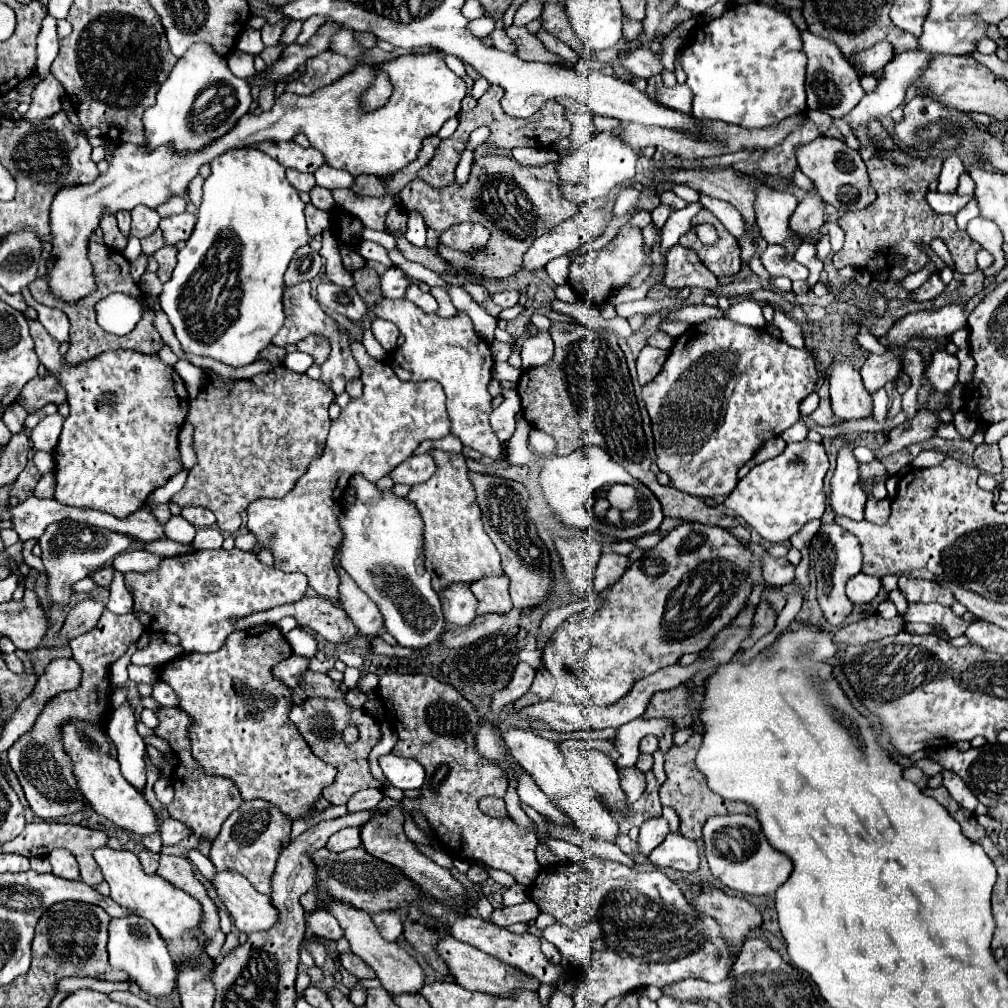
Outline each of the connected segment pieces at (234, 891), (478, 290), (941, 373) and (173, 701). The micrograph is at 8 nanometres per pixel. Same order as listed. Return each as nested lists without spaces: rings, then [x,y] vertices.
[[[218,872],[214,886],[240,932],[264,932],[278,922],[278,910],[272,900],[260,896],[244,876],[236,872]]]
[[[464,282],[462,284],[462,288],[478,302],[478,304],[482,304],[482,302],[486,302],[488,298],[490,298],[490,292],[488,292],[488,288],[486,286],[482,286],[482,284],[474,284],[474,282]]]
[[[946,350],[934,352],[928,360],[924,376],[936,392],[948,392],[958,382],[958,360]]]
[[[162,680],[157,681],[156,684],[153,685],[151,696],[164,707],[179,706],[179,701],[173,689]]]

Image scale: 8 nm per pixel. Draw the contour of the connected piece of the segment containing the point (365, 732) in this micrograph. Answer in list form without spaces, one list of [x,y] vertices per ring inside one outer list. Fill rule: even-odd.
[[[306,698],[300,704],[292,704],[288,712],[290,722],[298,728],[302,738],[308,742],[312,752],[320,756],[324,762],[332,762],[332,766],[338,768],[336,780],[324,790],[324,798],[330,804],[346,804],[358,790],[364,788],[380,788],[380,782],[372,776],[368,766],[368,754],[370,750],[380,742],[380,722],[370,716],[364,708],[352,708],[346,698],[332,700],[332,698]],[[346,726],[358,728],[358,740],[352,744],[346,744],[342,738],[342,732]]]

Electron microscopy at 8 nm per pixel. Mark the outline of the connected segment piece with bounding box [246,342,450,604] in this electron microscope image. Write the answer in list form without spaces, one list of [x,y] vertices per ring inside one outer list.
[[[362,342],[350,344],[352,356],[360,366],[362,378],[364,378],[364,392],[360,398],[350,398],[348,406],[340,410],[340,416],[332,422],[328,440],[324,444],[324,452],[316,456],[306,474],[296,482],[296,486],[284,496],[284,498],[262,498],[252,502],[246,508],[248,514],[248,532],[256,536],[256,546],[272,550],[274,554],[274,566],[284,572],[302,572],[308,576],[310,586],[316,590],[316,594],[332,600],[338,604],[338,584],[340,576],[334,568],[334,554],[340,546],[340,528],[336,528],[336,516],[342,508],[344,490],[348,486],[348,480],[354,474],[368,474],[368,480],[378,482],[382,476],[392,472],[396,464],[406,460],[422,440],[438,440],[444,438],[450,432],[448,426],[448,414],[444,406],[444,390],[436,382],[404,382],[400,380],[392,368],[386,362],[378,362],[366,354],[366,348]]]

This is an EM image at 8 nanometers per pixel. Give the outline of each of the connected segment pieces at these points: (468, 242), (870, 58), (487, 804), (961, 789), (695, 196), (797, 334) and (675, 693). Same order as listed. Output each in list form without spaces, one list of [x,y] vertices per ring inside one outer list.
[[[460,222],[460,224],[454,224],[452,228],[442,232],[438,246],[444,244],[444,246],[454,248],[454,250],[468,250],[470,246],[486,246],[488,238],[490,238],[490,232],[482,224]]]
[[[878,42],[872,48],[856,52],[852,56],[844,54],[844,58],[848,60],[848,64],[852,64],[856,70],[862,70],[866,74],[882,70],[894,56],[896,56],[896,52],[894,52],[894,48],[892,48],[890,42]]]
[[[484,796],[480,798],[480,804],[478,808],[488,814],[488,816],[494,816],[494,818],[506,818],[506,806],[504,806],[504,800],[502,798],[496,798],[496,796]]]
[[[942,770],[940,776],[942,776],[942,784],[946,786],[946,790],[950,792],[950,796],[952,796],[960,806],[968,808],[968,810],[974,812],[974,814],[986,814],[986,808],[984,808],[984,806],[978,802],[978,798],[968,790],[968,786],[964,784],[964,780],[962,780],[958,774],[954,774],[952,770]]]
[[[678,184],[672,188],[672,191],[688,204],[699,201],[700,194],[686,185]]]
[[[775,308],[773,323],[780,329],[784,342],[795,348],[804,347],[802,329],[797,322],[792,321],[781,310]]]
[[[686,684],[678,688],[658,692],[652,696],[644,718],[674,718],[678,728],[686,728],[692,724],[692,708],[690,708],[690,690]]]

